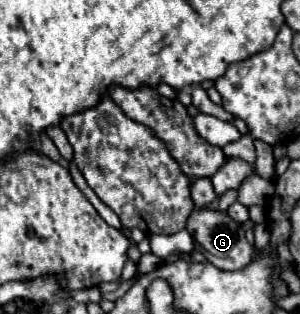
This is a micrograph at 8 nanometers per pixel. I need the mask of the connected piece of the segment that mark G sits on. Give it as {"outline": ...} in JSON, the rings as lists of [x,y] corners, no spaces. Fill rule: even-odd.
{"outline":[[[195,209],[187,221],[187,229],[191,231],[195,243],[199,243],[199,247],[195,249],[199,249],[219,269],[237,271],[249,265],[253,259],[253,247],[247,243],[243,229],[227,213],[219,213],[213,209]]]}

